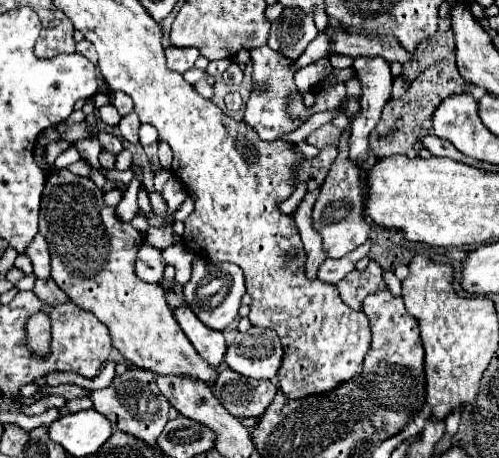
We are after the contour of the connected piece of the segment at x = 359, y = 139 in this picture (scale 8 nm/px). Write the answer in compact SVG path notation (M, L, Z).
M358 56L358 58L354 58L354 64L352 66L356 68L356 78L362 82L362 96L360 96L360 112L356 114L356 118L354 118L352 126L350 126L348 158L350 158L350 162L358 164L362 160L362 156L368 154L368 150L370 150L368 148L368 136L374 130L374 126L378 124L378 120L380 120L380 114L382 114L384 104L392 96L394 78L390 74L388 62L382 62L382 58L364 58L364 56Z

